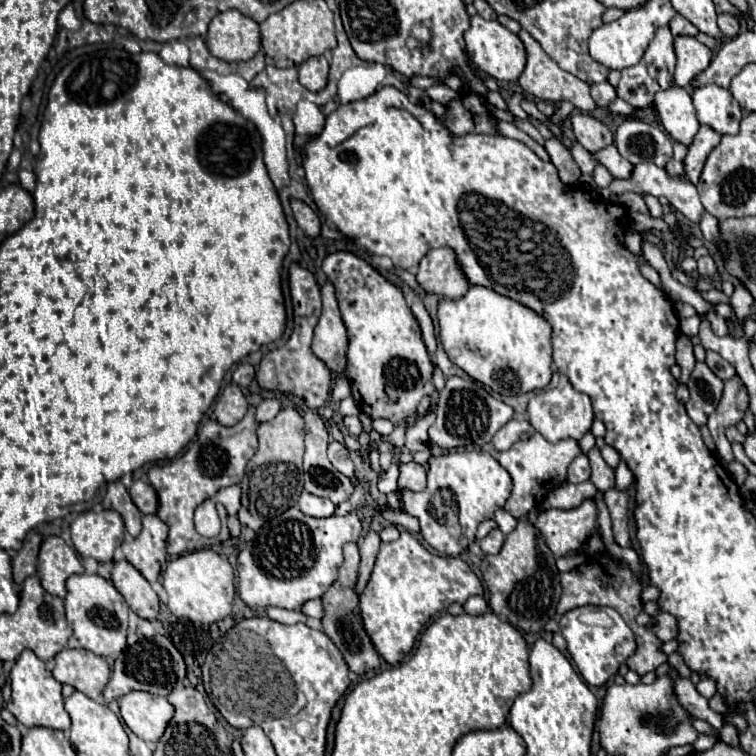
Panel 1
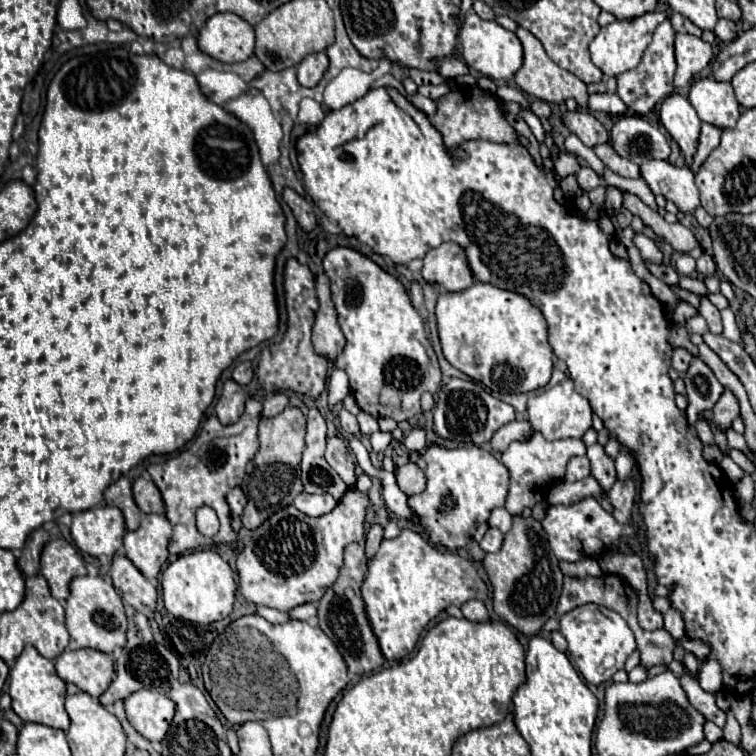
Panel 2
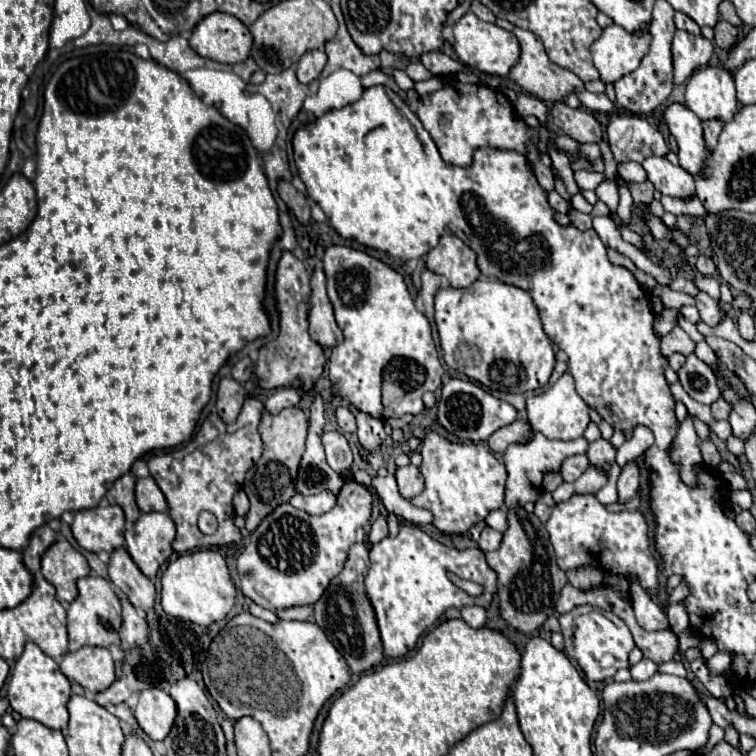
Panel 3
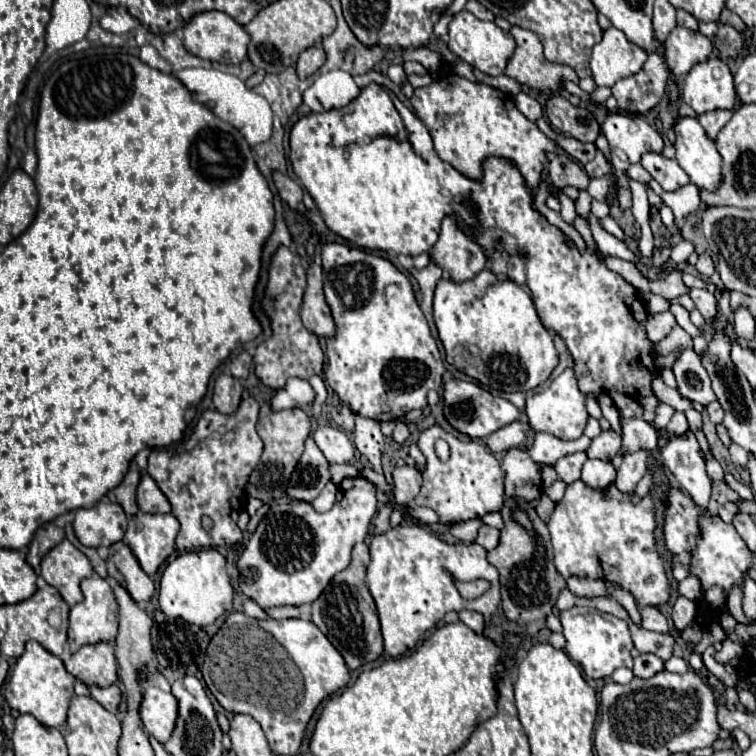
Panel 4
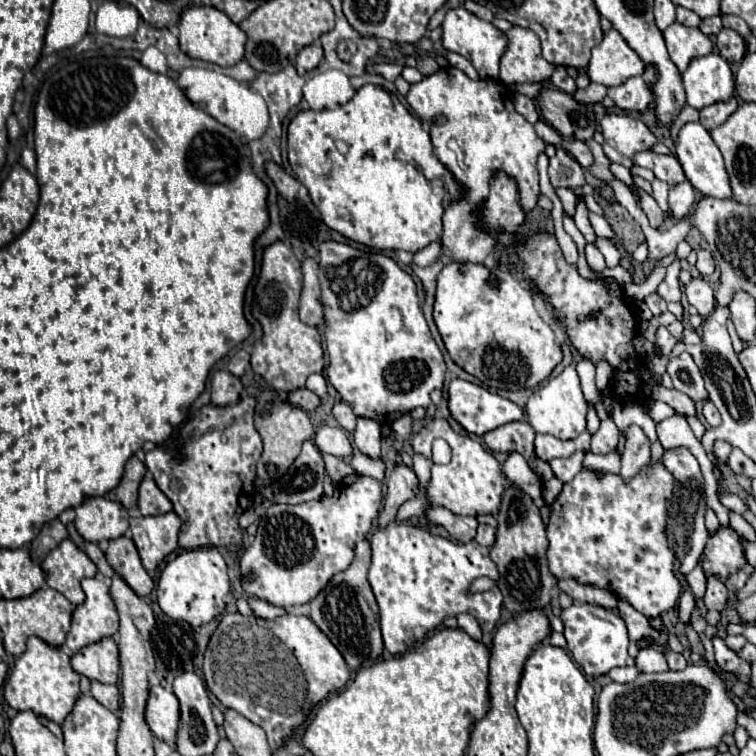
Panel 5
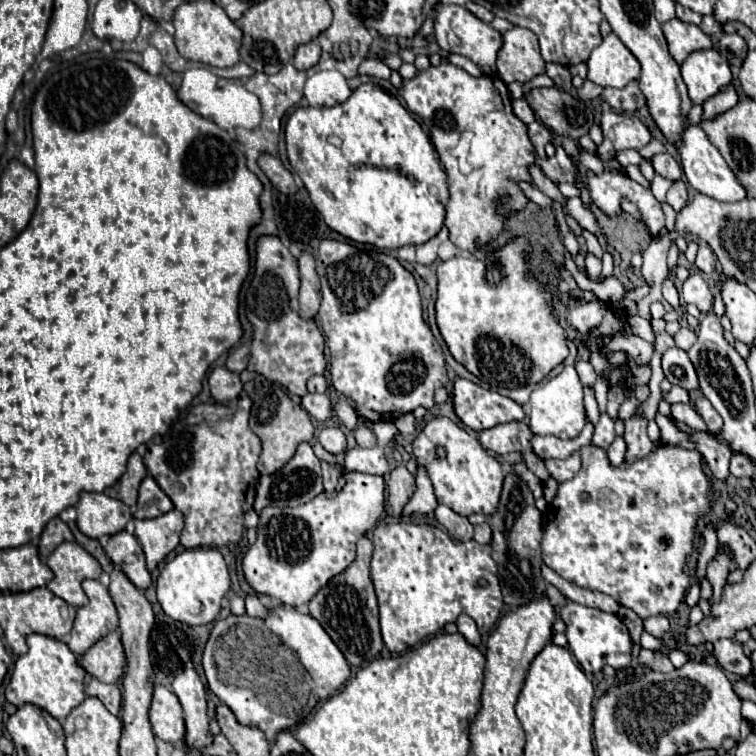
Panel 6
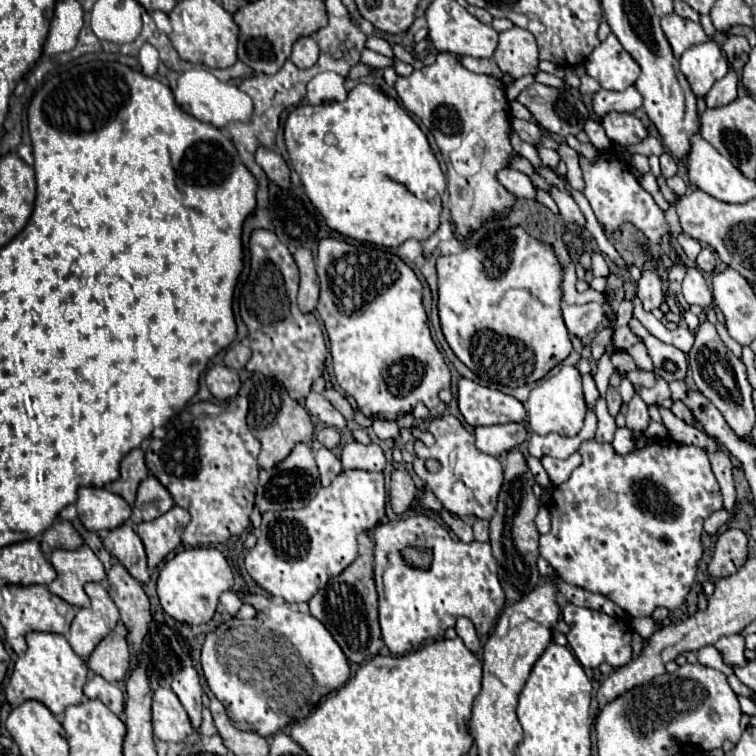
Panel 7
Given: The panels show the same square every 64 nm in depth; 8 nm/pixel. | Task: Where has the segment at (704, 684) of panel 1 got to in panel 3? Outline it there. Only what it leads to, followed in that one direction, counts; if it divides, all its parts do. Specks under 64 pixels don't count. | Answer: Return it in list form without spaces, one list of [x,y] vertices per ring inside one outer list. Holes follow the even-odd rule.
[[[718,650],[718,652],[706,662],[706,666],[710,668],[712,674],[722,674],[722,672],[730,666],[730,662],[732,662],[732,654]]]

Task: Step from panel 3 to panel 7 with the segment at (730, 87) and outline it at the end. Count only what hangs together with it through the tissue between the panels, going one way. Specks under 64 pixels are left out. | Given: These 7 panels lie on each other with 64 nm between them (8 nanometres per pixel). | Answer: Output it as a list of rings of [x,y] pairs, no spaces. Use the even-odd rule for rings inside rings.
[[[706,40],[702,44],[690,46],[680,56],[680,68],[688,78],[694,94],[706,96],[710,86],[726,76],[728,60],[722,48],[714,40]]]

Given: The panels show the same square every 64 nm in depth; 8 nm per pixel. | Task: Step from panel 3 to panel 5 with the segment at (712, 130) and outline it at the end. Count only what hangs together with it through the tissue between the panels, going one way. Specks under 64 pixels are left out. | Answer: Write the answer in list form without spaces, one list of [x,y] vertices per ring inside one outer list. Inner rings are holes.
[[[732,96],[726,102],[716,102],[712,106],[706,106],[700,110],[700,124],[706,130],[712,130],[714,126],[720,126],[722,122],[726,122],[726,118],[736,110],[736,106],[738,106],[736,96]]]

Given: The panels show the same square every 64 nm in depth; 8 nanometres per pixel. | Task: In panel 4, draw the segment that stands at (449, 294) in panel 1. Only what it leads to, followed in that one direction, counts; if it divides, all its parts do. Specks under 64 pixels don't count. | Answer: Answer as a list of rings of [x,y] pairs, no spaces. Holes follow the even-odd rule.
[[[448,214],[442,220],[442,232],[432,248],[432,260],[456,282],[474,278],[474,274],[478,274],[486,264],[484,248],[476,238],[462,232],[454,214]]]

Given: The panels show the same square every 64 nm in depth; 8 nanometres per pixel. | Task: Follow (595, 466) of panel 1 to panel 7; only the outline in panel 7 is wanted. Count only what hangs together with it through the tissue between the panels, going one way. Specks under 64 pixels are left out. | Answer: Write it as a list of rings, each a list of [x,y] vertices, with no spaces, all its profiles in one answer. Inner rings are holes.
[[[602,396],[596,402],[596,414],[598,414],[598,430],[596,430],[598,442],[612,442],[616,432],[616,422],[614,422],[614,416],[610,416],[608,404]]]

